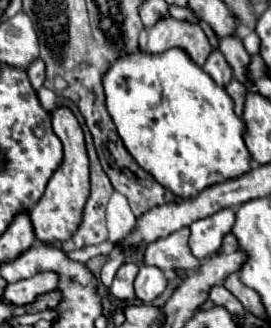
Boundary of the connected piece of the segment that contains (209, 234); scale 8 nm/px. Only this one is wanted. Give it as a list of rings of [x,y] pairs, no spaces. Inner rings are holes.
[[[231,208],[219,210],[213,216],[195,220],[189,230],[189,248],[195,258],[207,258],[221,248],[221,240],[227,232],[231,232],[231,224],[235,222],[235,212]]]

